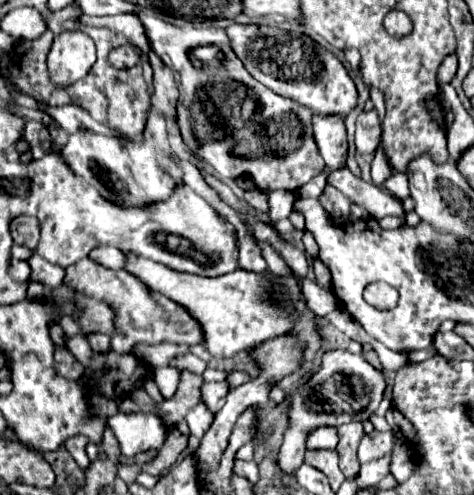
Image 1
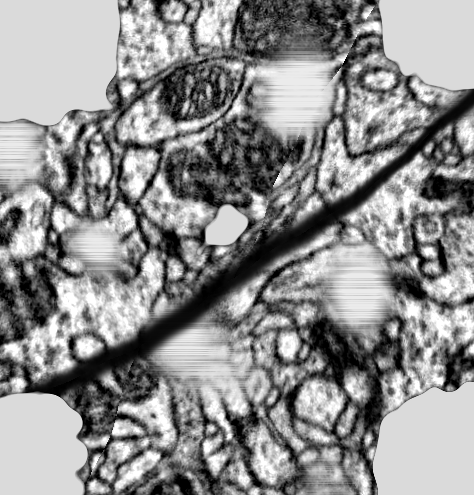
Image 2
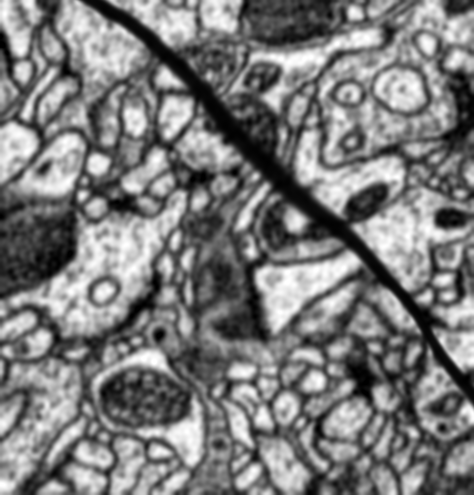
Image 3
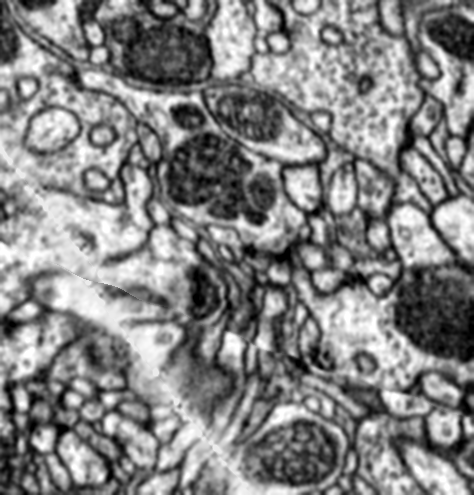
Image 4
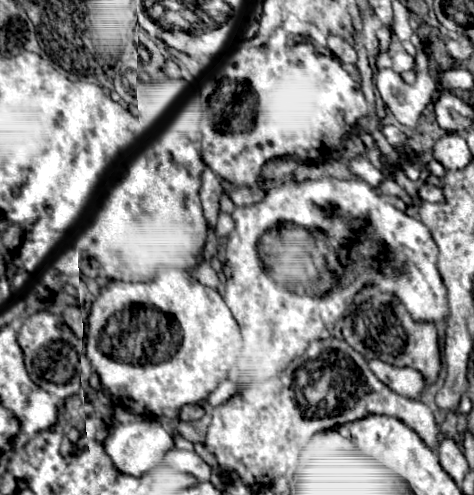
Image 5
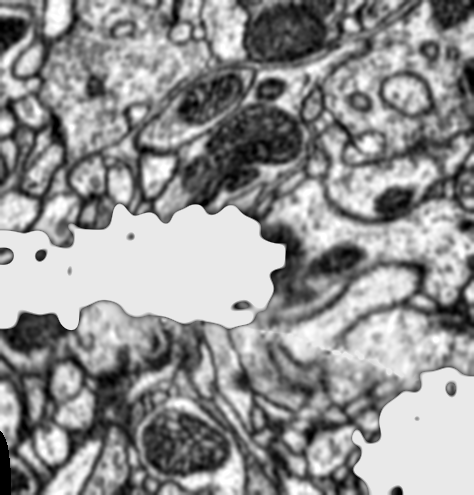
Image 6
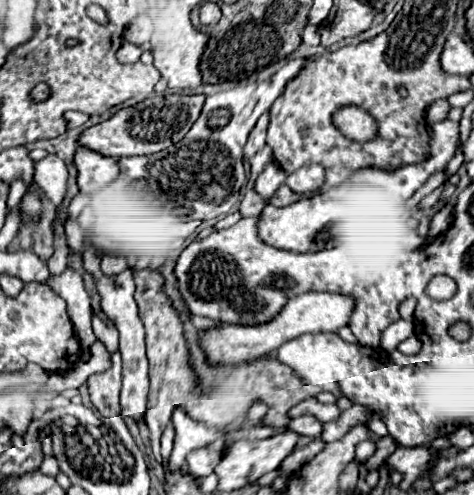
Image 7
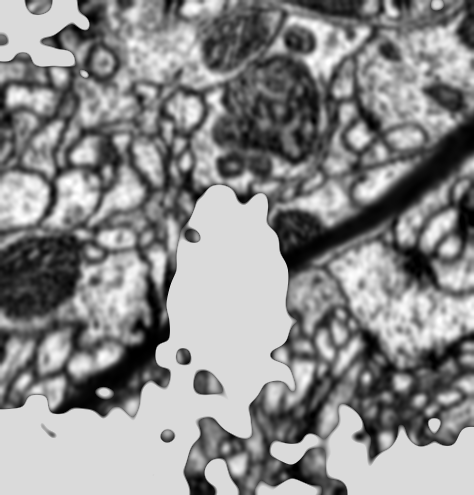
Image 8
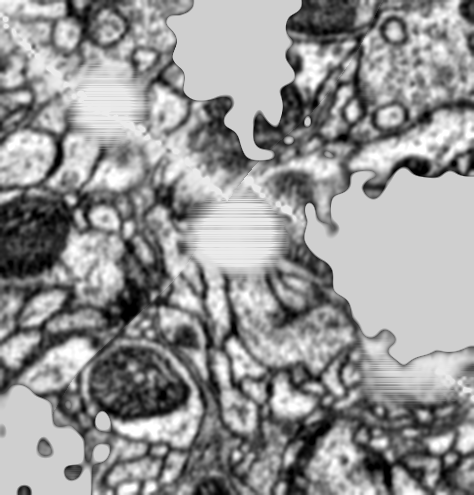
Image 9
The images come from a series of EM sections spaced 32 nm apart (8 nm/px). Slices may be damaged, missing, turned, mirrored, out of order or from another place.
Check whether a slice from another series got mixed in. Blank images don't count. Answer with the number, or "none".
5

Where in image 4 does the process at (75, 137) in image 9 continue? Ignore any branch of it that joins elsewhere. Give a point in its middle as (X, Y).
(419, 248)

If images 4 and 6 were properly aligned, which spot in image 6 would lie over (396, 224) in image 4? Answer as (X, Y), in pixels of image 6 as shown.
(69, 215)

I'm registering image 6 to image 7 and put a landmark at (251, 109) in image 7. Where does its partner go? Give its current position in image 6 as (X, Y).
(303, 83)

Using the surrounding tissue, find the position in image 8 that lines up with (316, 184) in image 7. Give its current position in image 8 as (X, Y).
(416, 144)

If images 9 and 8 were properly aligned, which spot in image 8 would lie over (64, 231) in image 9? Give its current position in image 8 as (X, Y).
(74, 262)

